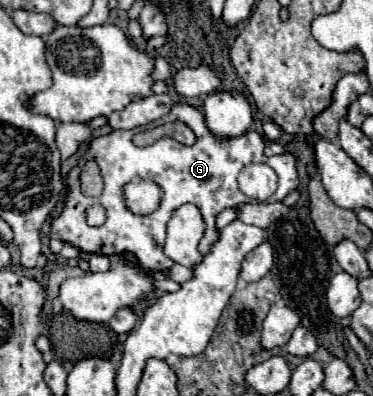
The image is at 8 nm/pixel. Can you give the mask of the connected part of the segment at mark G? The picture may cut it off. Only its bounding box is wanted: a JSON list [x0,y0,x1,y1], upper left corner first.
[49,101,299,273]

